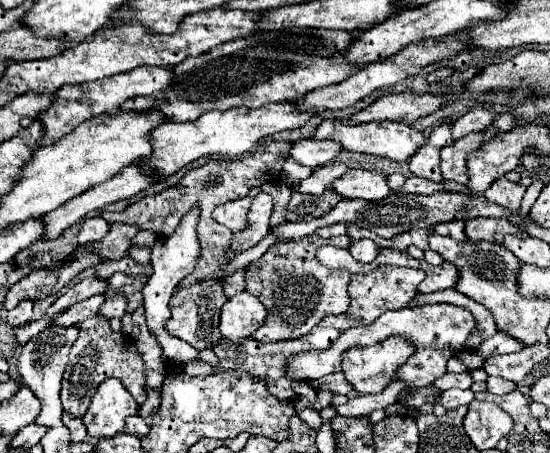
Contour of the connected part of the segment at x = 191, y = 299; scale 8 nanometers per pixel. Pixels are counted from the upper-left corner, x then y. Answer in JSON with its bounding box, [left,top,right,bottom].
[167,281,227,349]

